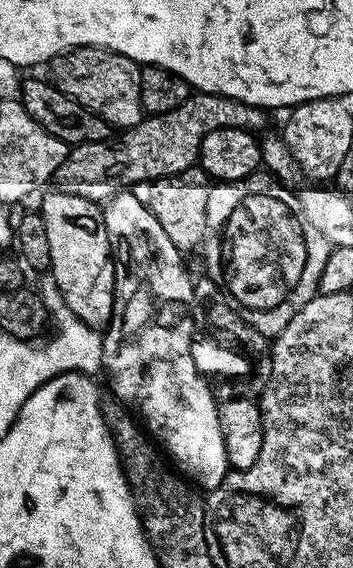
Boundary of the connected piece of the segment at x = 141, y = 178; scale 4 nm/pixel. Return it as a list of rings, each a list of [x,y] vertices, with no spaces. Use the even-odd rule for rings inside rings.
[[[193,93],[190,94],[187,101],[183,101],[183,105],[179,105],[179,109],[171,109],[171,113],[142,118],[138,127],[122,130],[103,141],[76,144],[70,150],[69,156],[63,161],[63,165],[59,165],[55,183],[62,191],[104,204],[114,195],[120,195],[121,192],[133,189],[138,185],[148,185],[154,179],[184,176],[188,172],[185,170],[192,163],[194,166],[200,160],[203,137],[207,137],[207,133],[211,133],[215,129],[243,129],[244,131],[261,133],[261,130],[269,123],[269,115],[270,112],[266,108],[256,107],[226,95]]]

